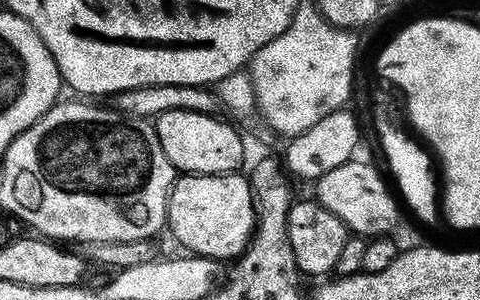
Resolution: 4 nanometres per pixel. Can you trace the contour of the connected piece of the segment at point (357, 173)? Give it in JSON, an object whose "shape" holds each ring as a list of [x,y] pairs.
{"shape":[[[352,161],[350,163],[346,163],[345,165],[337,165],[337,169],[329,169],[329,173],[325,173],[320,177],[320,179],[314,184],[315,187],[315,195],[314,198],[318,201],[319,204],[321,204],[322,207],[325,209],[329,209],[329,213],[333,213],[337,218],[343,222],[344,225],[347,226],[348,232],[357,234],[357,235],[362,235],[364,237],[387,237],[392,234],[390,232],[391,230],[394,229],[395,227],[395,222],[398,221],[399,219],[399,211],[397,208],[395,208],[395,203],[397,204],[397,199],[396,196],[393,194],[392,188],[389,186],[387,188],[387,183],[385,180],[382,179],[381,176],[379,176],[379,171],[374,162],[371,161],[362,161],[363,163],[358,163],[358,161]]]}

